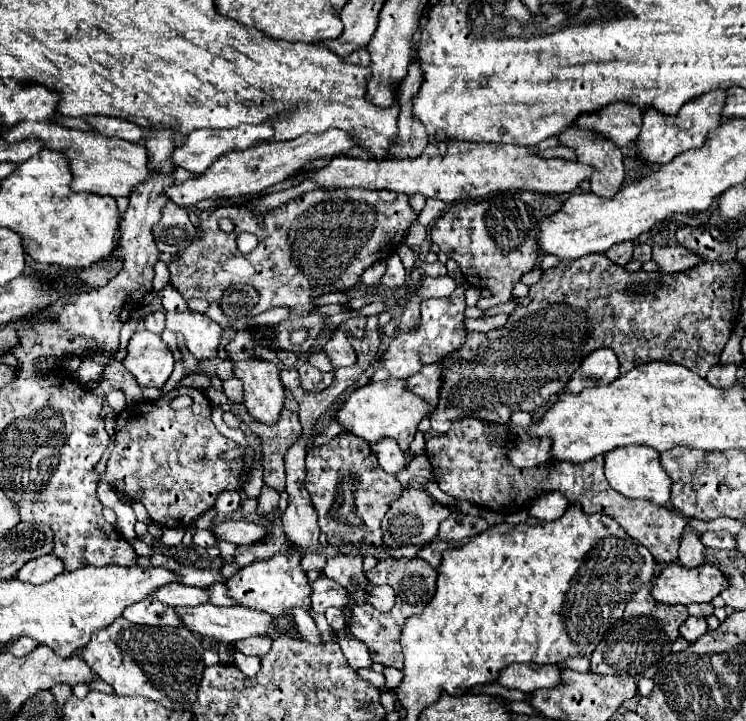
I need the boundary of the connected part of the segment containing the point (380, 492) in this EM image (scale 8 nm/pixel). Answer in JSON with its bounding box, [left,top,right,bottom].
[306,434,402,548]

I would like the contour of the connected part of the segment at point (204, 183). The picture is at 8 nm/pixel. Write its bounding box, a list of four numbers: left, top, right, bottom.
[164,128,358,206]

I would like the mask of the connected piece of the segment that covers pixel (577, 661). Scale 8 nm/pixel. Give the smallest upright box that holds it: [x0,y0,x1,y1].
[558,658,590,672]

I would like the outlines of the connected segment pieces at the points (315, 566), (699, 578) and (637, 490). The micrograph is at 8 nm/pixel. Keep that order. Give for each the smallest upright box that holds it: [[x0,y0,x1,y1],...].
[[300,552,326,572],[652,564,728,606],[604,446,672,506]]

